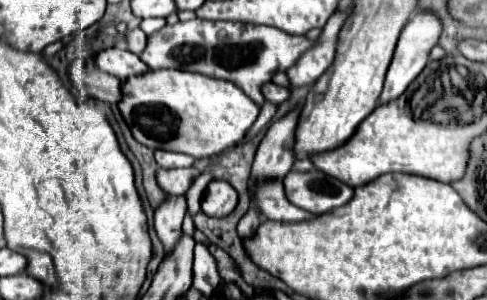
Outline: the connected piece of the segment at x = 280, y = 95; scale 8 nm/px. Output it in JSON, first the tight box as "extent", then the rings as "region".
{"extent":[262,82,288,104],"region":[[[266,82],[266,84],[262,86],[262,94],[264,94],[264,98],[266,98],[268,102],[272,102],[272,104],[280,104],[280,102],[284,102],[284,100],[288,98],[288,90],[286,90],[284,86],[274,84],[274,82]]]}

